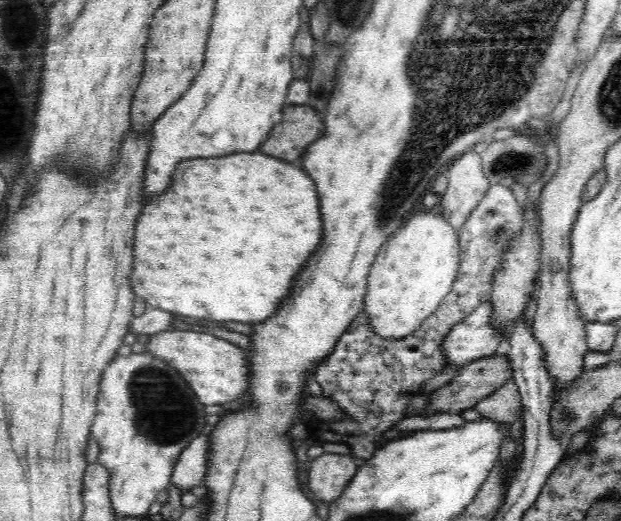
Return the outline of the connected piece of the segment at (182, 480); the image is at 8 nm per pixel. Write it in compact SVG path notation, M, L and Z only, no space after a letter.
M199 435L181 451L175 464L170 483L178 487L182 493L187 493L195 487L201 487L205 479L206 460L209 455L209 437Z

